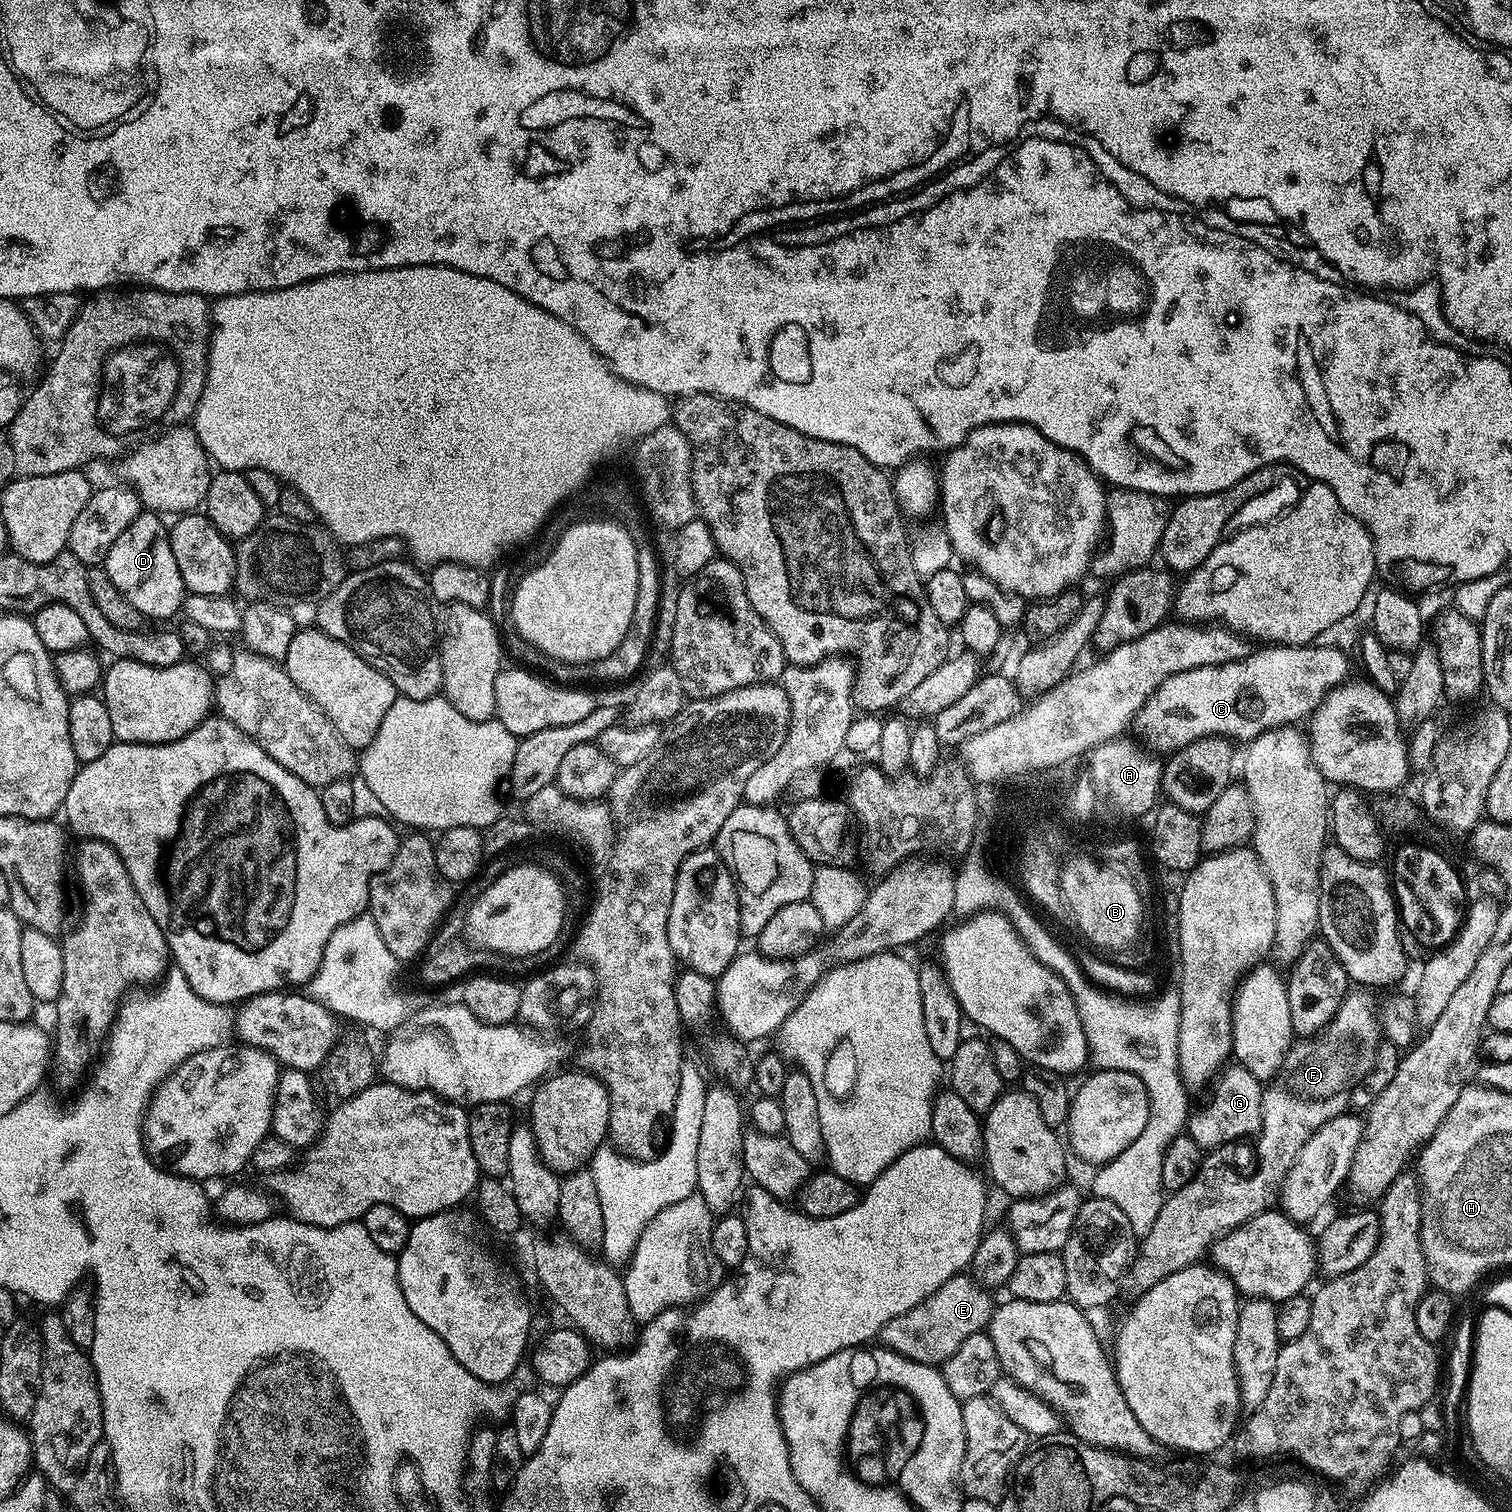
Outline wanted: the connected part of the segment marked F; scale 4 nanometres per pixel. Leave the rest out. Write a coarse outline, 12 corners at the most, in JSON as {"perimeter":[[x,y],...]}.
{"perimeter":[[1349,991],[1264,1084],[1256,1172],[1165,1199],[1130,1280],[1153,1288],[1277,1203],[1290,1166],[1376,1067],[1373,993]]}

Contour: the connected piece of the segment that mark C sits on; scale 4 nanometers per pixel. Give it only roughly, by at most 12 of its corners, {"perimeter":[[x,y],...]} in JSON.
{"perimeter":[[1270,646],[1172,676],[1140,711],[1170,754],[1307,721],[1343,650]]}

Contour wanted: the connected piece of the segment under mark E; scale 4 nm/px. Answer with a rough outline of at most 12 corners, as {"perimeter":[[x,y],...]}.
{"perimeter":[[971,1275],[890,1318],[879,1343],[942,1366],[987,1329],[993,1293]]}

